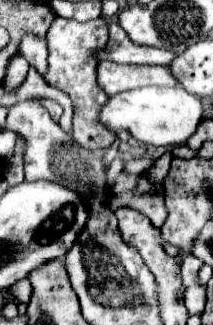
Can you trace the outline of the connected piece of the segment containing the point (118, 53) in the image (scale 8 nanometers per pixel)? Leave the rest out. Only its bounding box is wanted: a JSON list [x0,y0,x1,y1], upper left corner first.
[99,22,175,66]

